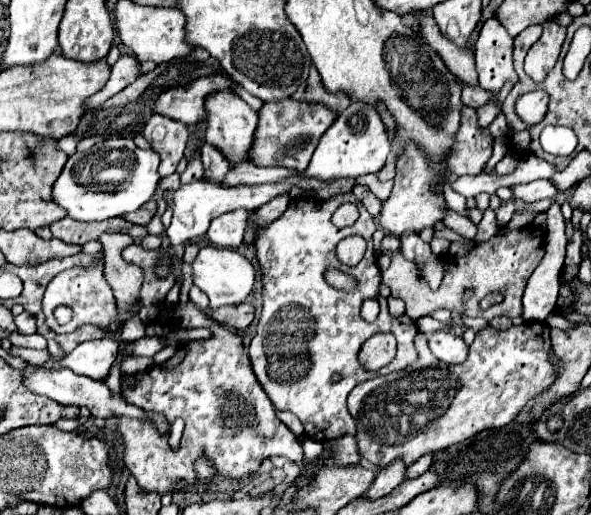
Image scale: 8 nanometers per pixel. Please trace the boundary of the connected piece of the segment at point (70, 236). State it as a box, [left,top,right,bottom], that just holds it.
[50,217,148,245]

